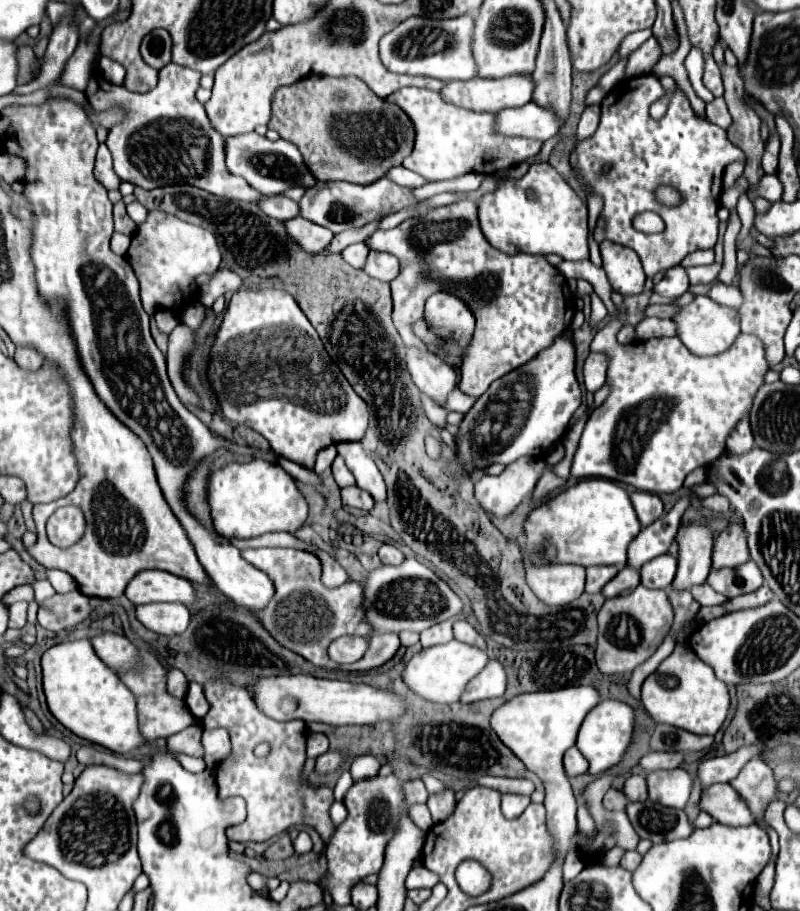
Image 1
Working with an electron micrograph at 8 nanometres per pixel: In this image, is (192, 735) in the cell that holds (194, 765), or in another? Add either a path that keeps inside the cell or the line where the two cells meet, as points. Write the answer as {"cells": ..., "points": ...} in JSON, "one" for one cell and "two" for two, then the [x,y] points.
{"cells":"two","points":[[172,753],[180,752],[192,757],[203,758]]}

